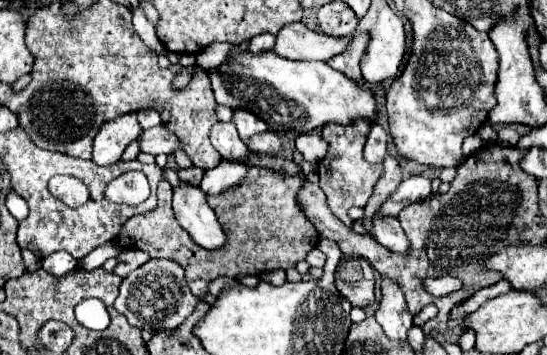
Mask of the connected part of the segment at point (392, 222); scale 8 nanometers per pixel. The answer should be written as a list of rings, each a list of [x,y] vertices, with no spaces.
[[[374,215],[374,231],[372,231],[374,239],[384,245],[386,249],[394,251],[394,253],[408,253],[410,245],[408,245],[408,237],[404,235],[400,221],[396,217],[386,217],[386,215]]]

